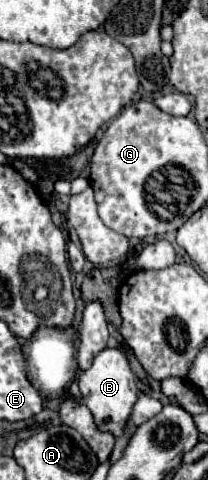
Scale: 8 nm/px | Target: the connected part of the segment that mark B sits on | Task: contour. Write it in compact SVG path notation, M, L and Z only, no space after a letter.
M103 348L89 370L79 374L79 390L83 396L85 406L91 410L99 430L109 430L115 436L121 436L131 414L131 408L137 400L137 376L129 368L125 354L119 348Z

